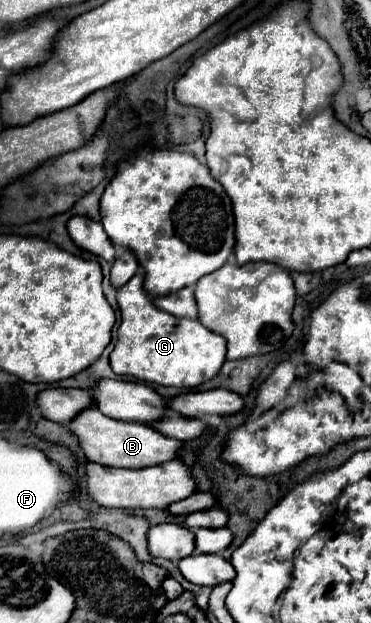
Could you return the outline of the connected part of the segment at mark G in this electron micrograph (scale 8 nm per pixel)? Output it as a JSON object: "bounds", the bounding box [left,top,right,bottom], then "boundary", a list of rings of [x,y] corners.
{"bounds":[110,268,226,388],"boundary":[[[142,268],[136,272],[136,276],[126,282],[118,290],[118,304],[120,304],[120,314],[122,314],[122,324],[118,328],[118,344],[110,354],[110,366],[116,374],[120,376],[132,376],[140,382],[152,382],[160,386],[176,386],[176,388],[194,388],[210,378],[214,378],[222,364],[226,362],[226,338],[204,328],[198,320],[190,318],[176,318],[164,310],[158,310],[150,296],[146,294],[144,286],[144,272]]]}

